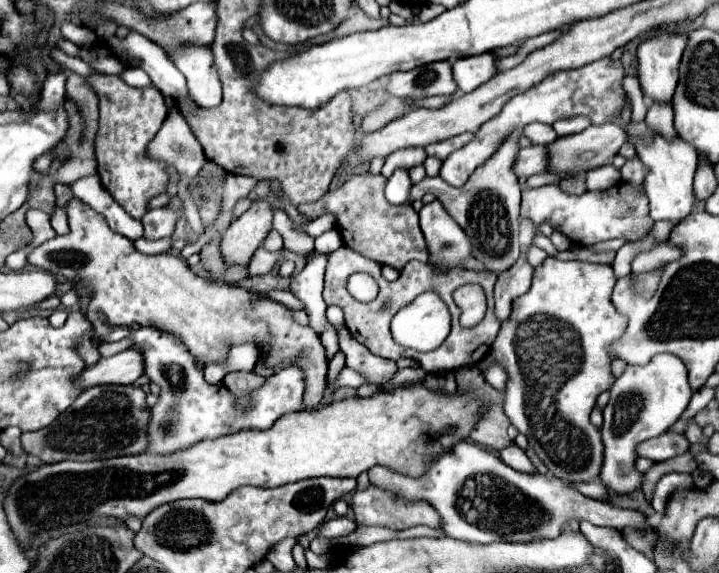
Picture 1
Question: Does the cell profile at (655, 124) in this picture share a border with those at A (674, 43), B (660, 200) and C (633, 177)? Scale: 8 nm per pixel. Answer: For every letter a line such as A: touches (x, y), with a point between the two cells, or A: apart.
A: touches (661, 103)
B: touches (665, 138)
C: apart

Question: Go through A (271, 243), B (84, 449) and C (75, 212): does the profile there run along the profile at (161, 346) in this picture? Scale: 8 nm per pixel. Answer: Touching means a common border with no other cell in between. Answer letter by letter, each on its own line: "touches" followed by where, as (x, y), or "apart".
A: apart
B: touches (146, 428)
C: touches (179, 338)

